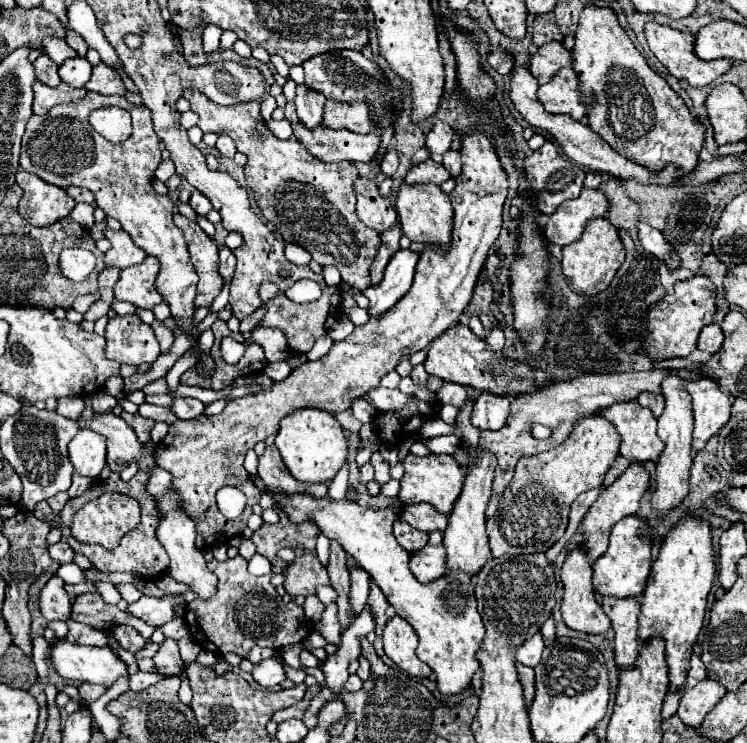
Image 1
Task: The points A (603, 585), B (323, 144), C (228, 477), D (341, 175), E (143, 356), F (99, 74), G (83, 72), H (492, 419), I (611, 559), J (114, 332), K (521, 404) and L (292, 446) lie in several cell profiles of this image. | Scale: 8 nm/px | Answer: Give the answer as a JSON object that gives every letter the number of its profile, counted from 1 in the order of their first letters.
{"A":1,"B":2,"C":3,"D":4,"E":5,"F":6,"G":7,"H":8,"I":1,"J":5,"K":9,"L":10}

